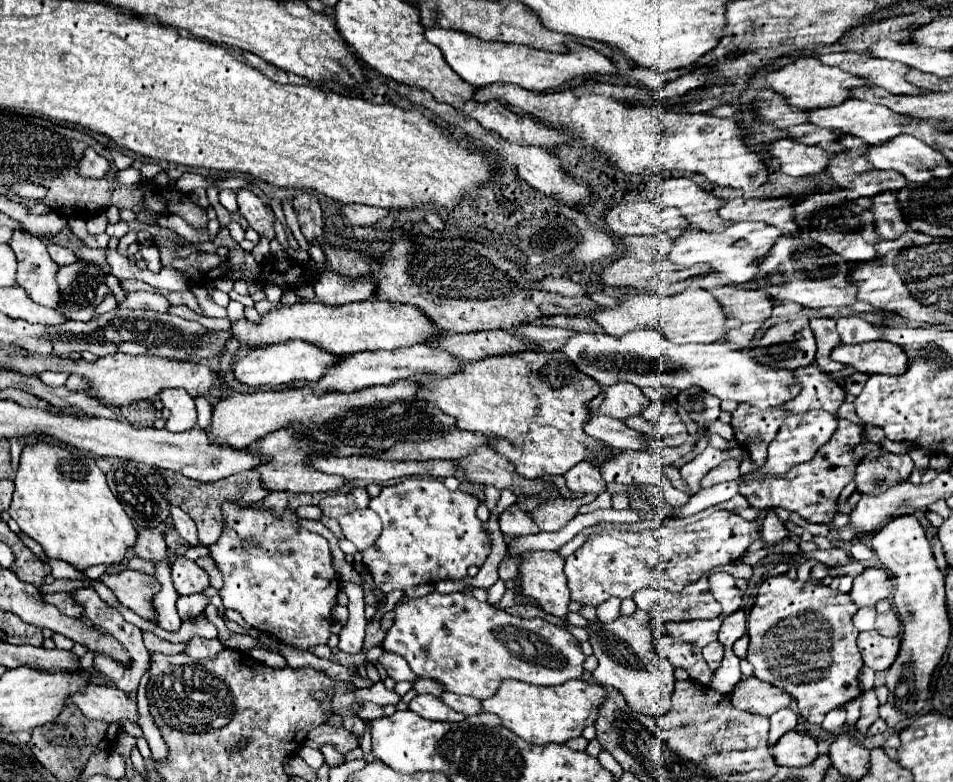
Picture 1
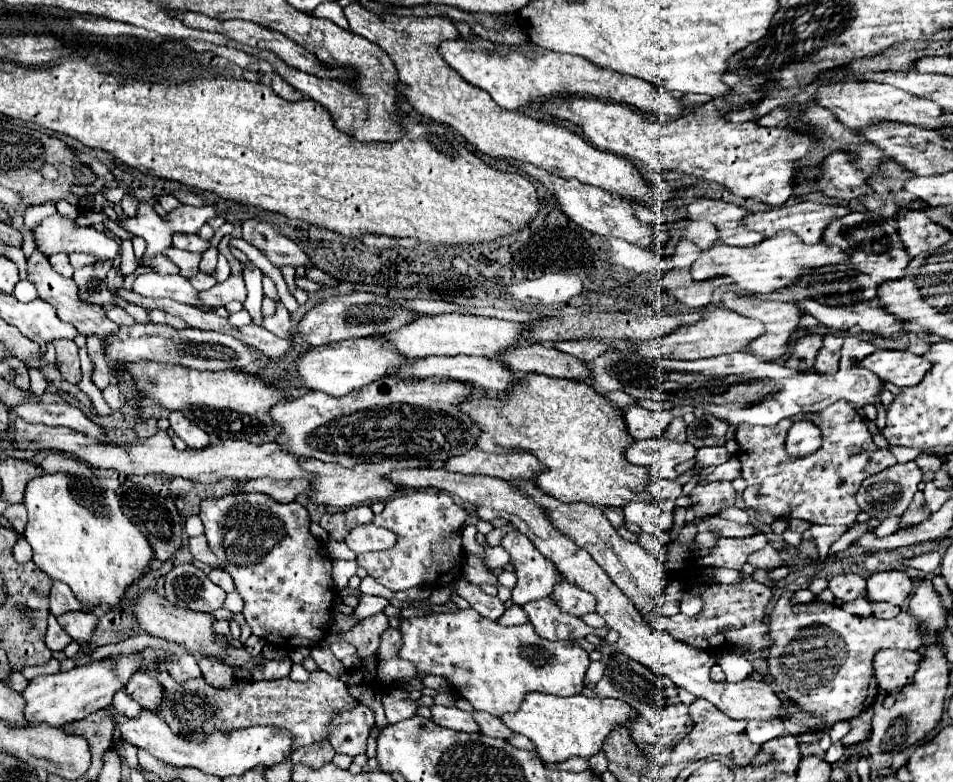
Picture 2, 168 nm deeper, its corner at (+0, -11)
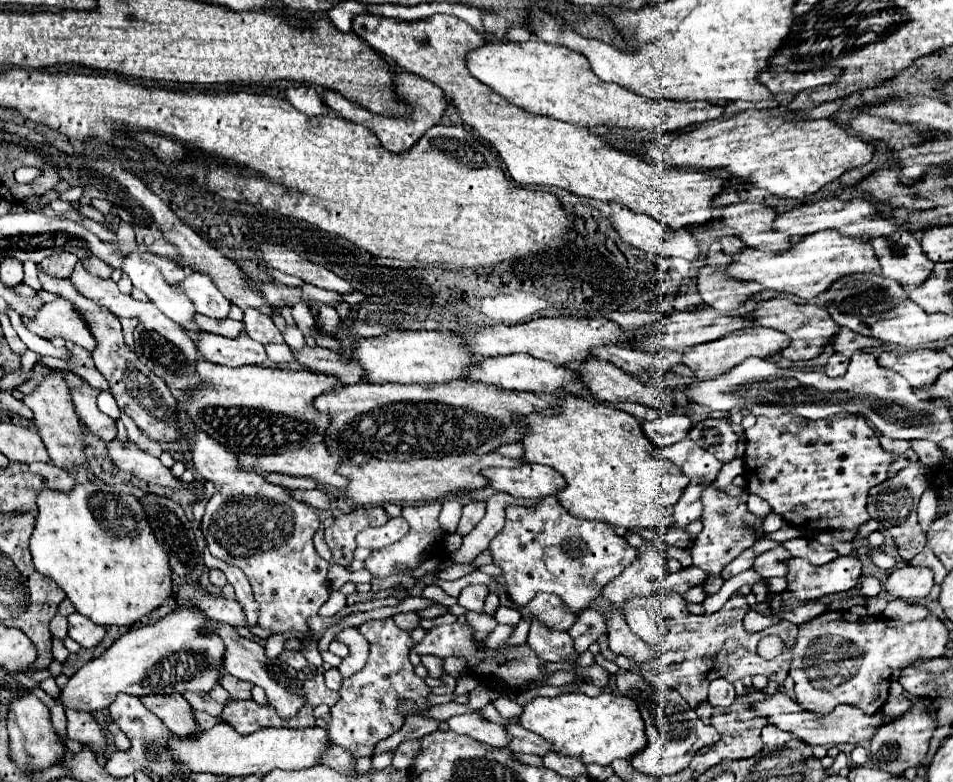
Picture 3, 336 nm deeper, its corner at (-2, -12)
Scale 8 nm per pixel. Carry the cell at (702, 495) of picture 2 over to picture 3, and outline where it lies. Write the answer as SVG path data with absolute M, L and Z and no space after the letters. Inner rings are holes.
M707 487L701 495L701 503L703 503L703 515L701 515L701 523L703 523L703 531L697 535L695 539L695 545L691 549L691 557L693 557L693 565L703 569L709 579L705 583L705 589L707 593L717 593L723 585L723 579L721 579L721 571L723 567L733 561L737 557L737 549L735 549L735 543L745 537L745 535L755 535L755 537L763 537L763 525L759 519L755 519L755 515L751 515L751 511L747 509L747 505L739 503L737 499L729 497L725 491L719 491L717 487ZM747 529L753 529L753 531L747 531L747 533L741 533Z

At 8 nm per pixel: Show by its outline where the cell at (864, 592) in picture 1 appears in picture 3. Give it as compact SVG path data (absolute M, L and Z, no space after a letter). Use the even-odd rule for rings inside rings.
M907 565L903 569L895 569L885 579L885 591L891 597L899 597L905 601L919 601L929 595L933 587L933 571L927 567Z

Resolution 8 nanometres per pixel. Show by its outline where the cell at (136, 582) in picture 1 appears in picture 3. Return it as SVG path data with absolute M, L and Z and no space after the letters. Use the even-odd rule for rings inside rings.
M213 623L211 631L217 633L223 639L223 643L225 643L223 671L231 673L233 677L237 677L241 681L249 681L253 685L263 687L265 693L267 693L267 701L277 709L277 713L279 713L281 719L291 719L301 709L301 705L305 705L303 689L301 689L303 683L297 679L297 671L293 667L289 667L287 663L281 663L279 659L269 659L265 655L265 647L263 645L239 637L237 631L231 625Z

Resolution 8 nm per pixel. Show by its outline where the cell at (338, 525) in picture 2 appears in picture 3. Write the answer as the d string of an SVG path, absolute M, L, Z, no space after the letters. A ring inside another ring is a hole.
M359 507L337 515L331 527L325 529L325 541L333 553L333 561L337 565L349 565L353 561L353 551L357 549L355 535L369 525L383 525L387 519L383 507Z

